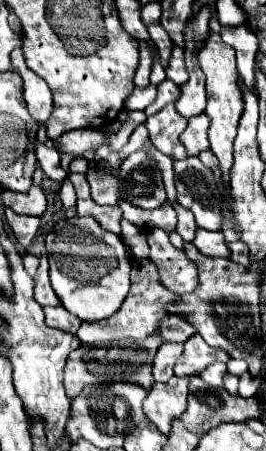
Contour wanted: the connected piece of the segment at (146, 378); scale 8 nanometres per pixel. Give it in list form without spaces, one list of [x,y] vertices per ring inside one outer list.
[[[153,332],[149,338],[143,340],[141,348],[127,348],[127,350],[117,350],[113,360],[99,360],[99,358],[89,358],[89,346],[81,346],[77,350],[73,350],[67,358],[67,366],[65,366],[65,390],[69,398],[75,398],[83,392],[85,386],[89,384],[113,384],[113,382],[131,382],[131,384],[139,384],[141,388],[145,388],[147,392],[153,388],[153,358],[157,348],[161,346],[161,334]]]

